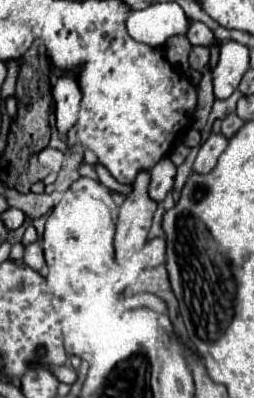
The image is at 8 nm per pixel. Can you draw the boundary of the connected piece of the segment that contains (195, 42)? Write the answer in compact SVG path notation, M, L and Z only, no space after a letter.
M192 22L190 24L190 30L188 30L188 40L192 42L192 46L208 46L210 44L214 44L214 42L218 42L216 38L214 38L214 34L210 32L210 28L206 26L206 24L202 24L202 22Z

